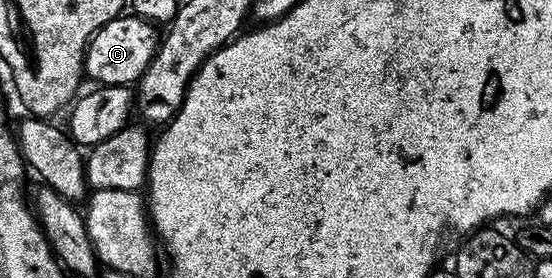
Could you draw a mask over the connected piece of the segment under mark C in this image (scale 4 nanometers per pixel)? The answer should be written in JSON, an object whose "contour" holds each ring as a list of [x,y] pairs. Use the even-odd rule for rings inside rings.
{"contour":[[[119,16],[104,24],[90,37],[86,46],[84,74],[91,83],[104,86],[130,86],[137,83],[158,51],[160,34],[155,23],[137,16]]]}

